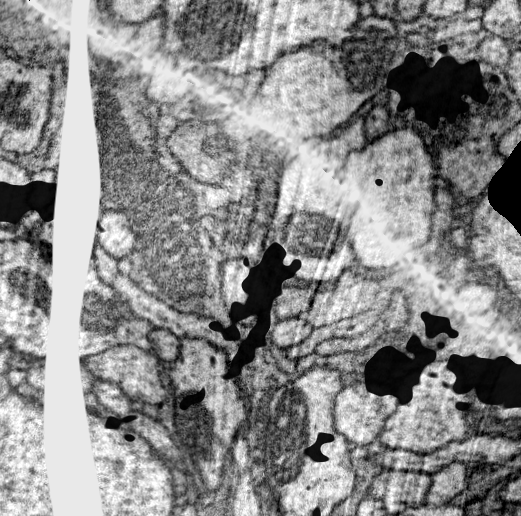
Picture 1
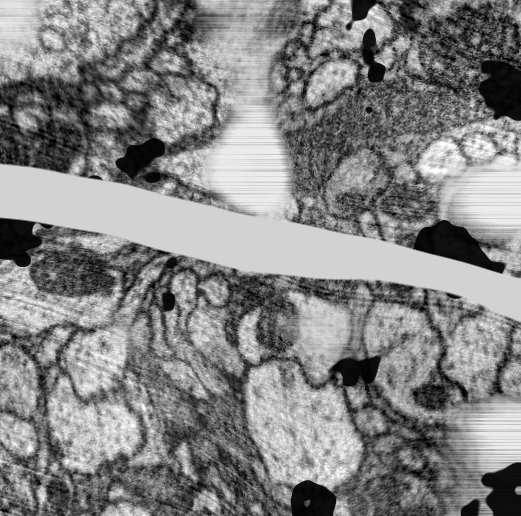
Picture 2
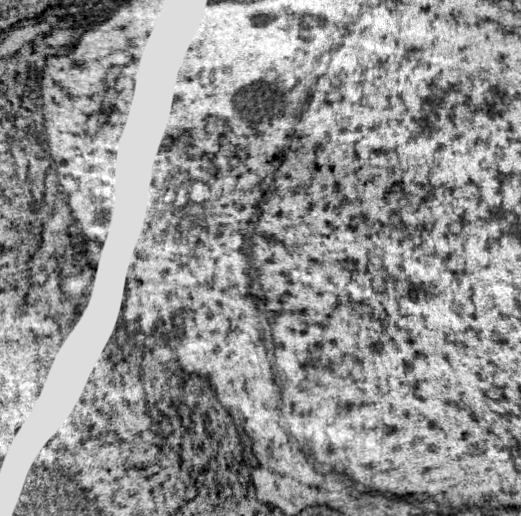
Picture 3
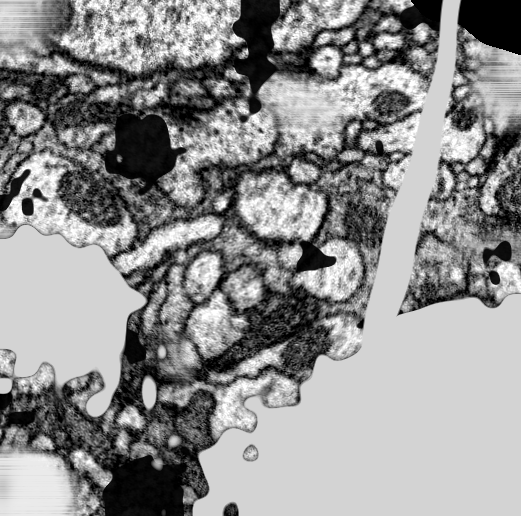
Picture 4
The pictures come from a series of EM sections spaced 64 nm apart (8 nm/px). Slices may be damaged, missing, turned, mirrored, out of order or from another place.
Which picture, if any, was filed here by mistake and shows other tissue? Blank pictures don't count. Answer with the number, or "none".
3

